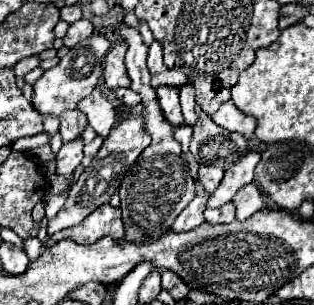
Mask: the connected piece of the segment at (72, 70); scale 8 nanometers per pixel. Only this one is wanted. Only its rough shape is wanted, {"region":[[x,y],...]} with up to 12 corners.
{"region":[[94,33],[34,85],[34,109],[76,109],[98,83],[110,41]]}

